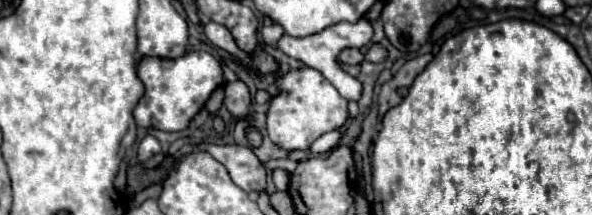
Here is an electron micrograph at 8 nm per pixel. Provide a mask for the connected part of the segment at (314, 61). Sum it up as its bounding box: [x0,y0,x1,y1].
[277,18,373,100]

